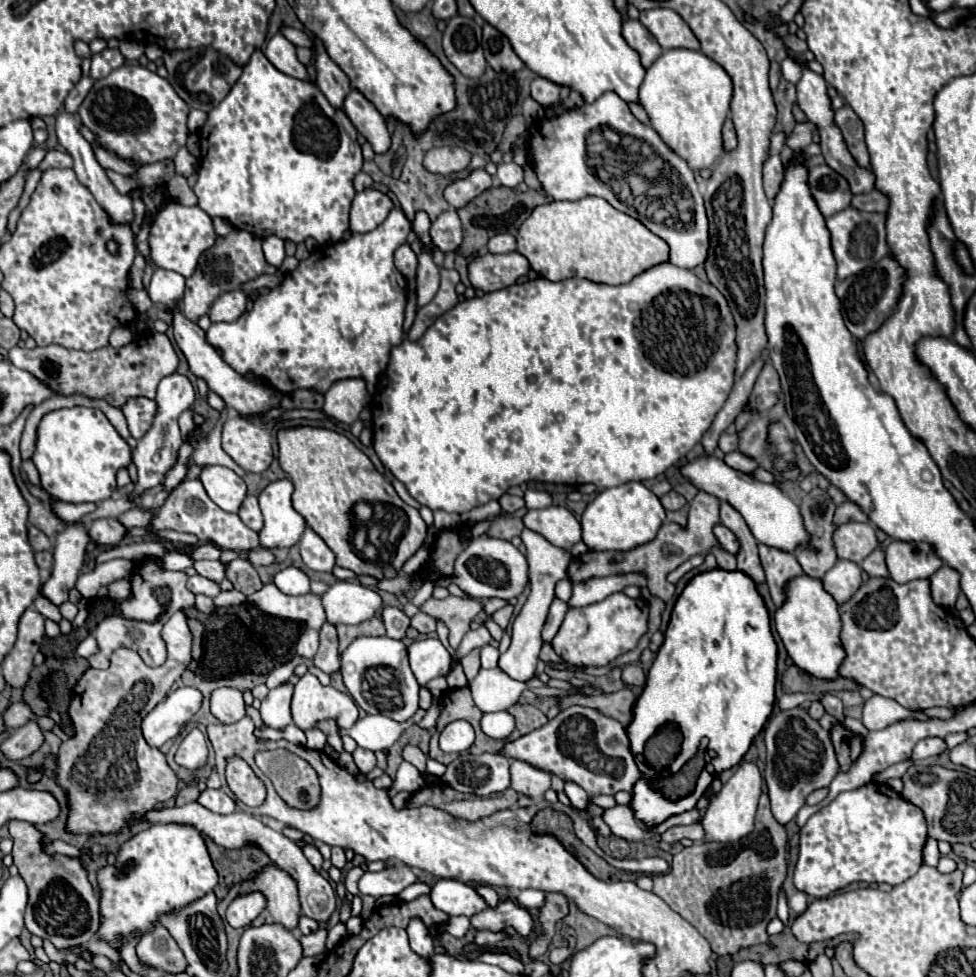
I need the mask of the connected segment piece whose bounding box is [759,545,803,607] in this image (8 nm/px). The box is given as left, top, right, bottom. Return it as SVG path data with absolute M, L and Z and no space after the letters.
M759 545L759 557L761 557L761 565L767 577L767 585L773 597L773 603L777 607L781 607L787 599L785 595L785 587L793 577L799 577L801 565L797 563L793 553L785 553L781 549L773 549L767 545Z

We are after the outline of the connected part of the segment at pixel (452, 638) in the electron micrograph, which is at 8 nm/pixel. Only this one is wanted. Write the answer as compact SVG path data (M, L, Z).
M449 595L445 599L431 597L421 607L421 611L429 613L431 617L445 621L445 625L449 627L449 645L453 649L459 647L463 635L469 631L471 619L481 609L483 609L481 601L477 601L473 597L455 597L455 595Z

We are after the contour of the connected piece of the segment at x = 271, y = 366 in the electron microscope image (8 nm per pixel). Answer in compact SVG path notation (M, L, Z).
M397 207L387 219L369 233L353 233L347 241L323 247L317 255L309 255L299 267L285 275L283 283L271 291L263 291L255 299L251 311L245 311L235 323L211 323L205 333L209 345L219 347L223 359L241 375L253 371L265 379L271 389L291 393L295 389L317 389L325 393L329 383L345 377L363 377L370 395L375 383L389 363L389 351L401 343L403 311L407 297L407 283L393 263L393 251L405 243L411 223Z

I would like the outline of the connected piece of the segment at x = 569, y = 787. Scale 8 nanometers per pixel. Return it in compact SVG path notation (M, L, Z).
M565 783L565 795L569 797L571 805L577 809L585 809L589 803L589 795L577 783Z

